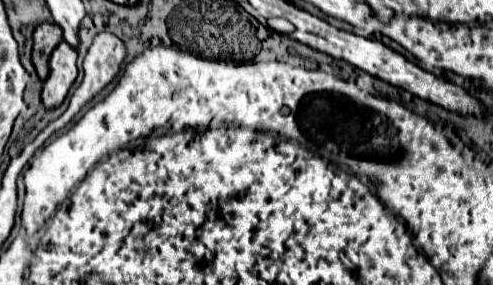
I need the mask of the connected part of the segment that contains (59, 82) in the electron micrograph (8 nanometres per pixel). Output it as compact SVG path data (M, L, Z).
M62 41L50 57L50 73L44 81L42 103L46 109L58 107L68 95L72 83L76 79L76 51Z

